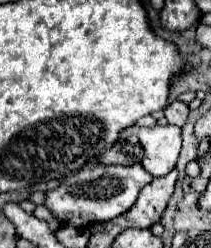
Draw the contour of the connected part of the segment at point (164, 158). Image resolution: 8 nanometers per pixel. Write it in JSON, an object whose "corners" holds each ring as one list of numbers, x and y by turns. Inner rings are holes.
{"corners":[[134,125,121,132,117,143,122,143,131,135,139,137,145,149,145,159,141,165,153,177,161,177,175,167,175,161,181,149,181,129,179,127,175,125,167,125,167,127]]}

